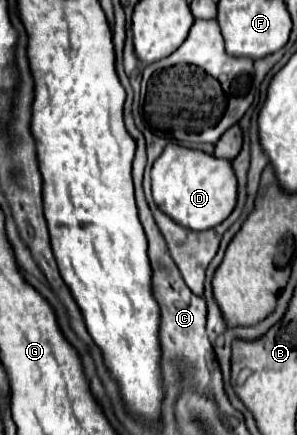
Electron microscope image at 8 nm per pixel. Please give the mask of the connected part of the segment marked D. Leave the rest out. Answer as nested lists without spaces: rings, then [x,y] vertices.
[[[168,144],[152,166],[152,196],[158,208],[178,224],[192,230],[214,228],[230,216],[236,206],[238,182],[230,160],[216,158],[202,150]]]

